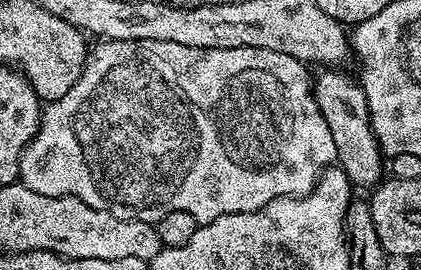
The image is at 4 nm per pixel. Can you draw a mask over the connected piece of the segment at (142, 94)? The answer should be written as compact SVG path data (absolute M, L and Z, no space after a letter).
M101 39L94 45L97 46L95 46L94 49L92 46L92 48L88 50L85 58L85 66L79 75L79 79L75 83L75 87L71 87L71 91L67 91L67 95L63 95L59 99L48 102L48 104L44 106L41 114L41 126L38 127L37 134L26 143L25 150L21 152L20 184L26 185L31 191L39 191L39 195L77 197L83 203L87 203L87 207L95 207L95 211L107 211L111 215L115 215L115 219L131 219L132 221L148 221L150 223L155 223L159 219L163 219L163 215L167 215L171 211L187 211L187 215L191 215L196 219L198 225L205 225L209 221L219 219L219 215L254 213L256 209L262 209L267 203L271 203L280 197L301 197L305 193L310 193L317 185L317 179L321 176L321 170L326 168L337 156L335 141L331 139L331 131L327 131L327 123L323 119L323 115L319 111L319 107L313 98L311 73L310 77L308 73L310 70L307 68L306 62L295 59L291 55L283 55L279 51L260 49L259 47L200 49L199 47L183 47L183 43L163 43L162 41L152 41L151 39L143 39L142 41L107 41Z

